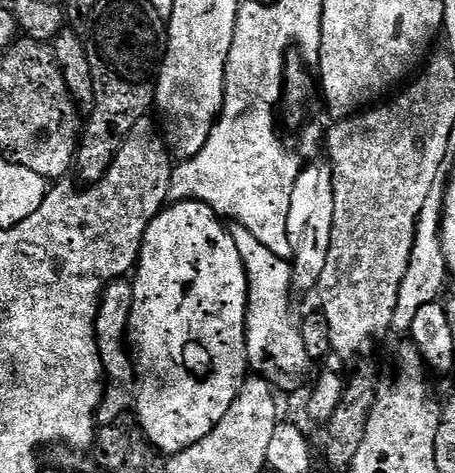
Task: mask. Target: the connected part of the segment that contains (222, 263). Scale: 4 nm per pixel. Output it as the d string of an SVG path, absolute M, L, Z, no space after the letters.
M183 200L163 208L157 218L148 226L142 239L142 250L138 254L137 268L133 273L132 283L134 301L132 302L128 340L136 353L136 408L138 404L136 415L142 424L144 434L157 446L159 452L175 454L188 450L194 443L200 442L221 422L224 414L228 413L229 407L235 402L242 382L248 375L248 369L246 369L248 367L246 358L246 295L248 294L248 286L246 285L244 262L240 258L240 250L236 250L236 242L232 242L232 234L224 223L223 217L214 212L207 204L201 204L199 200Z

